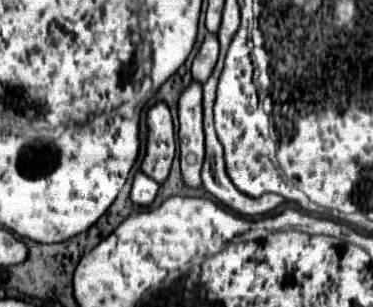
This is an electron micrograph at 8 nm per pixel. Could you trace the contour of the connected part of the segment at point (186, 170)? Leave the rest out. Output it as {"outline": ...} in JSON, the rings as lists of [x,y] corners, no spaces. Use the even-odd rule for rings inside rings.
{"outline":[[[192,82],[180,96],[180,166],[184,186],[202,188],[200,168],[204,162],[204,130],[202,130],[202,86]]]}

